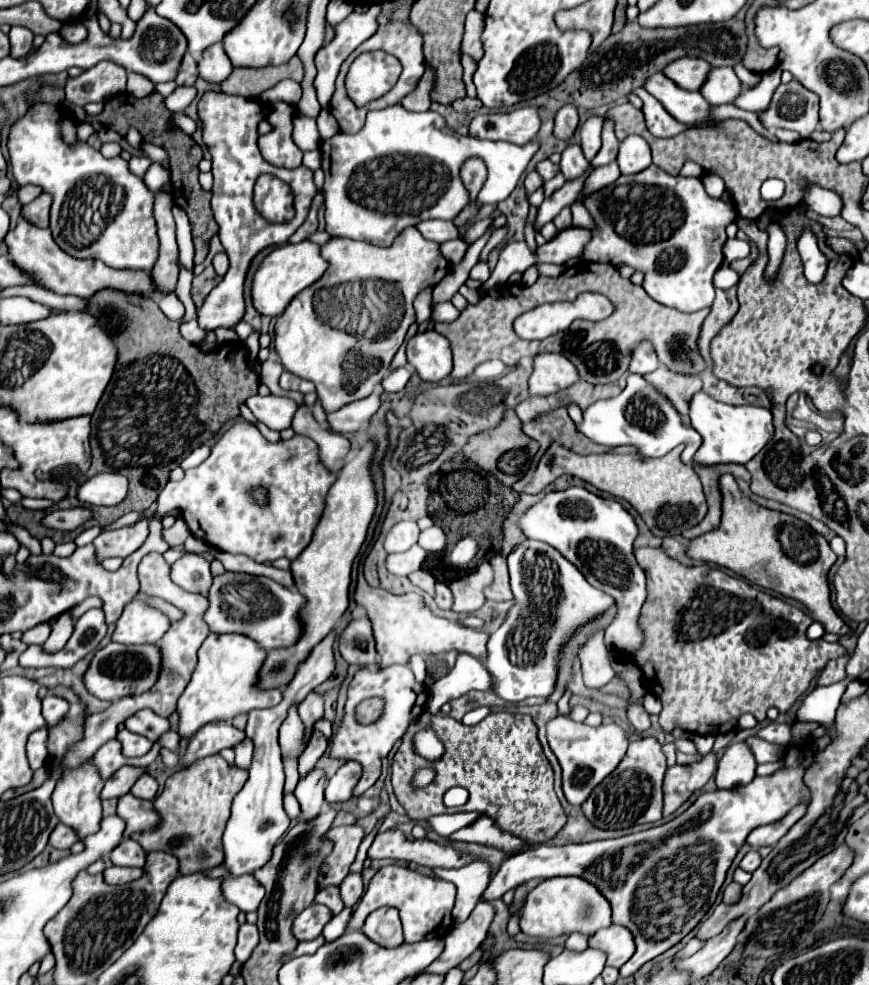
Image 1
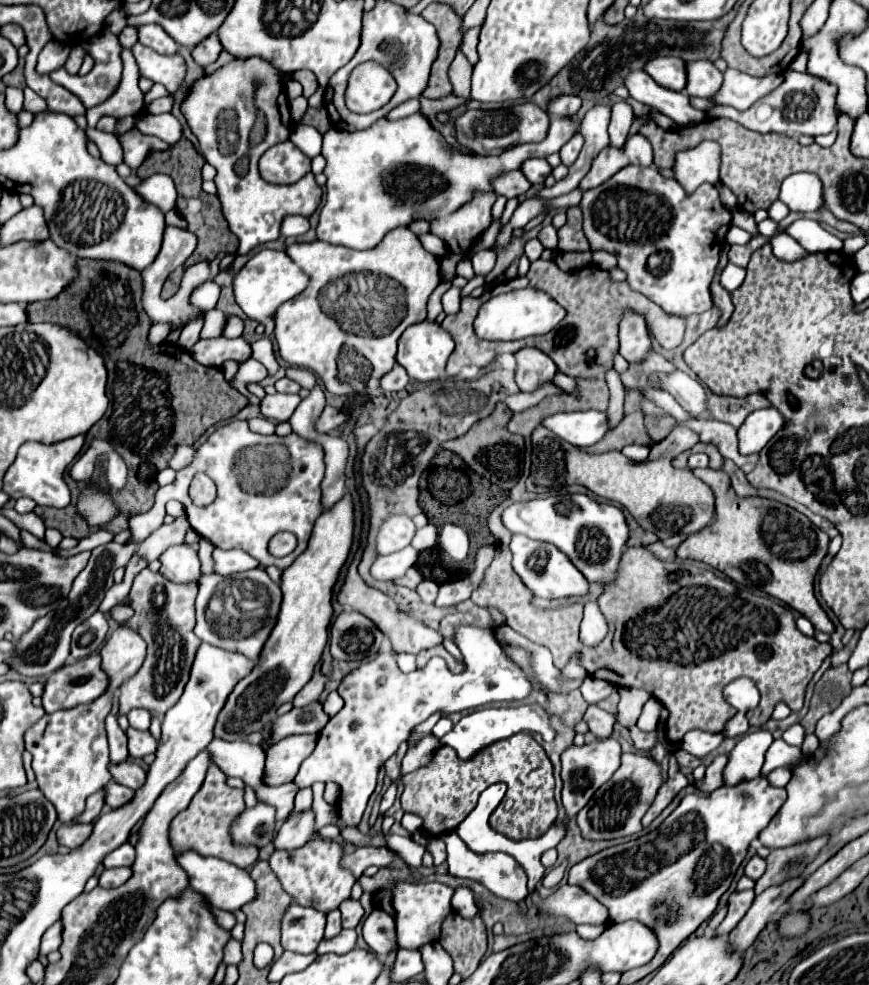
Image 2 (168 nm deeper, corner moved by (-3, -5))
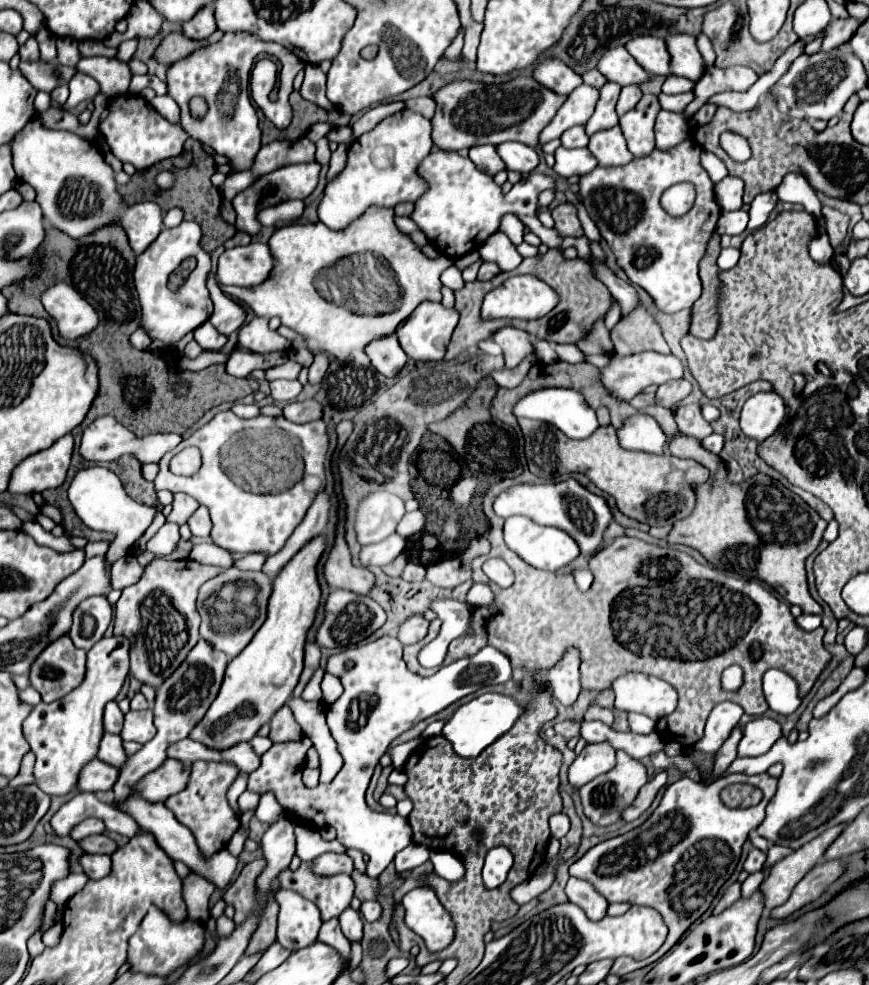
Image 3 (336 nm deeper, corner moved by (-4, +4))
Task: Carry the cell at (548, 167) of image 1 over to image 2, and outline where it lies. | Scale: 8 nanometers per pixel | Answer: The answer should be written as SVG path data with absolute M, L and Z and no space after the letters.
M528 159L522 165L522 173L534 183L534 185L542 185L544 179L552 173L552 167L548 165L546 159Z

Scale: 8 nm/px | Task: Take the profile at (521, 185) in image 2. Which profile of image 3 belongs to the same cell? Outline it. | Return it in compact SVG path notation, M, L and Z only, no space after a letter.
M485 144L485 146L473 146L469 150L469 158L473 160L473 164L479 170L483 170L487 174L497 174L499 170L505 168L503 160L495 152L495 146L489 146L489 144Z

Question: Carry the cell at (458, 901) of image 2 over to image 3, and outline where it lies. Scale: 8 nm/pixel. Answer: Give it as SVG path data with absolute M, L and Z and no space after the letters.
M431 850L431 862L435 866L435 872L439 876L443 876L449 882L457 882L463 878L465 868L461 864L459 858L451 856L451 852L439 852L439 850Z

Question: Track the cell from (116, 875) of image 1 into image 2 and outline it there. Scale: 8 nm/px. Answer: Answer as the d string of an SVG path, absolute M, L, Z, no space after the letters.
M118 867L118 869L106 869L100 875L100 887L120 887L128 881L128 877L132 877L132 869L130 867Z

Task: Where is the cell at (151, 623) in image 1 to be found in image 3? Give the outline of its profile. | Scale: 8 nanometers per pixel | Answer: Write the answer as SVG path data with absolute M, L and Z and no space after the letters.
M109 636L99 640L89 652L87 652L87 672L83 682L79 684L79 688L75 688L73 692L69 692L65 698L61 698L59 702L51 702L51 704L37 704L31 714L25 718L23 722L23 734L29 740L29 746L33 750L33 754L37 756L35 762L35 784L49 796L63 796L69 794L75 786L77 786L77 778L81 768L93 760L97 756L97 748L103 736L103 708L107 702L115 700L115 696L119 694L125 678L129 674L129 640L123 636Z

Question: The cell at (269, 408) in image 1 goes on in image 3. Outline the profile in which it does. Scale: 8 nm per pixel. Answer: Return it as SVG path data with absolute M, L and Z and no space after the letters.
M273 380L271 382L271 396L277 402L291 402L301 392L301 384L297 380Z

